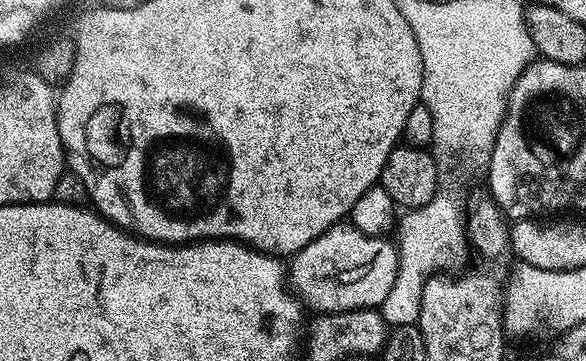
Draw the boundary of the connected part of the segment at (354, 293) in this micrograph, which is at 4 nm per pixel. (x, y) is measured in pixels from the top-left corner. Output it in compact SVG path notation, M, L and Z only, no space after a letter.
M349 222L335 224L294 253L289 280L302 301L319 314L358 308L378 309L397 278L399 249L388 237L366 236Z

